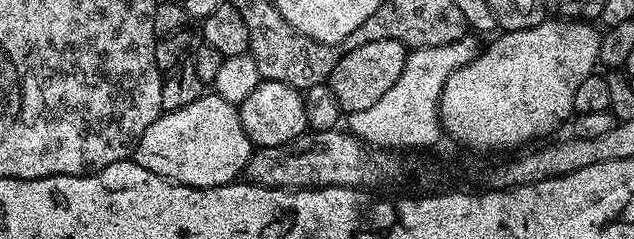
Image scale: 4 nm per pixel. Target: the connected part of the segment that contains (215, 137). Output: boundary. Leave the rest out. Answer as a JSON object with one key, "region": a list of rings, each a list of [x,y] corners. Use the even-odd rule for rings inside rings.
{"region":[[[204,94],[197,102],[181,106],[181,110],[163,112],[141,134],[135,144],[133,159],[158,176],[175,184],[194,188],[216,188],[238,181],[246,173],[253,145],[241,126],[239,109],[225,98]]]}

